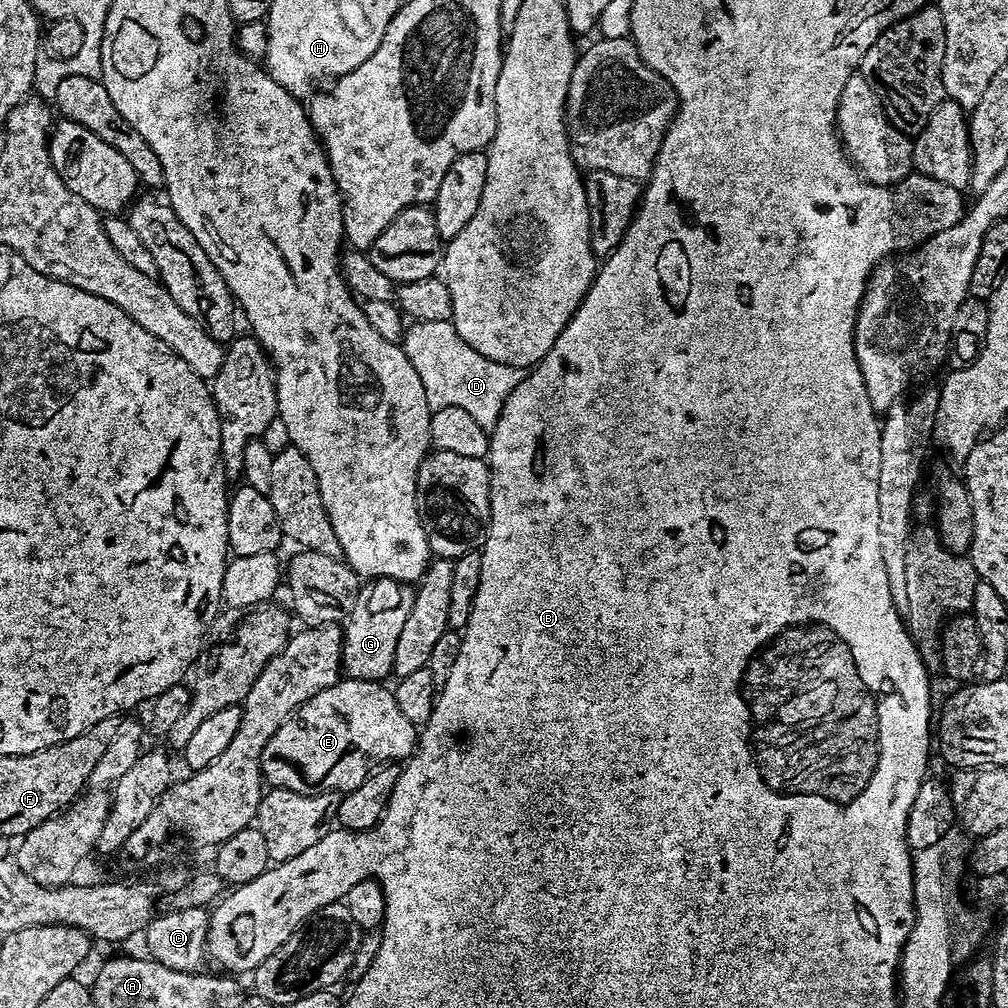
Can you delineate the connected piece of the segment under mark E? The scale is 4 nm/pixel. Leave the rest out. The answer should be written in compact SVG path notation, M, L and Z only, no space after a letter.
M341 678L334 686L314 694L264 744L260 754L260 775L265 785L284 788L298 795L313 796L319 792L343 794L353 792L373 768L389 762L403 762L416 749L417 725L411 724L398 710L395 691L378 680Z

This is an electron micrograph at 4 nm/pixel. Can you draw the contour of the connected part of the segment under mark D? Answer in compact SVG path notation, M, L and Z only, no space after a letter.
M451 320L415 321L405 331L402 347L406 358L410 358L410 366L414 366L418 378L422 378L422 390L426 390L428 407L435 410L458 406L458 410L466 410L466 414L470 414L470 418L474 418L474 422L485 430L496 425L506 398L514 394L526 375L525 369L518 366L506 366L502 362L482 358L478 350L462 342Z

